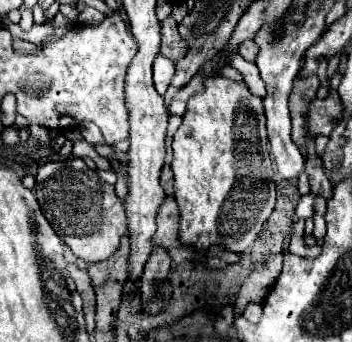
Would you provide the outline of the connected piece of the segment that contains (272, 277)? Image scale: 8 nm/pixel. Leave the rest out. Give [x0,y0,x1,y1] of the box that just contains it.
[233,252,284,317]

